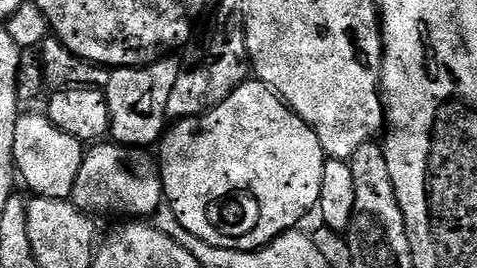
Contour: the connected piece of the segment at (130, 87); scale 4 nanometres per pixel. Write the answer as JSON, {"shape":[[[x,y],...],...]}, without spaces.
{"shape":[[[162,58],[143,68],[119,68],[111,71],[111,82],[103,89],[109,107],[109,136],[119,145],[145,150],[148,144],[156,145],[167,128],[167,98],[175,87],[175,78],[181,73],[181,61]]]}

